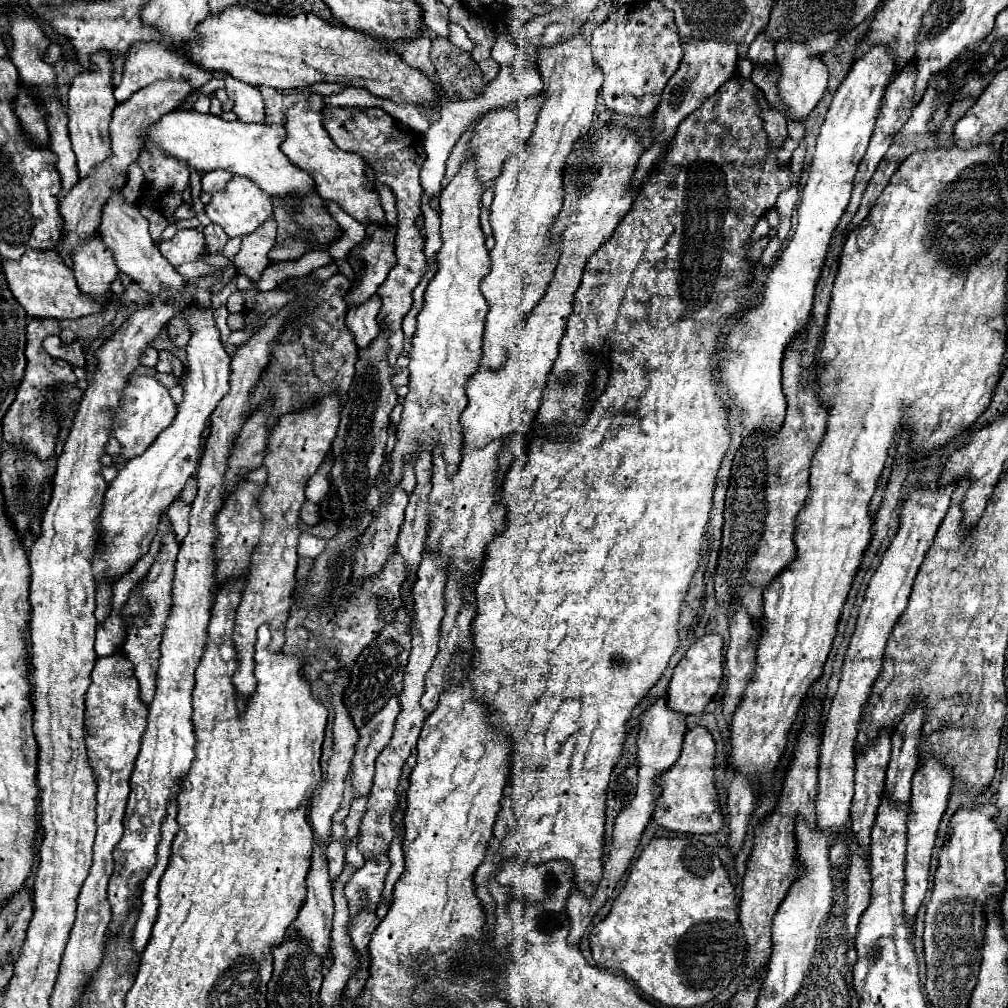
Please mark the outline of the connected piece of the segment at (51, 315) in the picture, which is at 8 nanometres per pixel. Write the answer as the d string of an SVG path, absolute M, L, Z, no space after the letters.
M29 249L21 255L19 261L1 259L1 271L7 279L9 291L21 303L29 317L37 319L79 319L85 315L93 315L101 311L101 305L109 299L109 295L101 299L93 299L91 295L83 295L77 289L75 277L71 269L63 263L55 249L49 251L35 251Z

